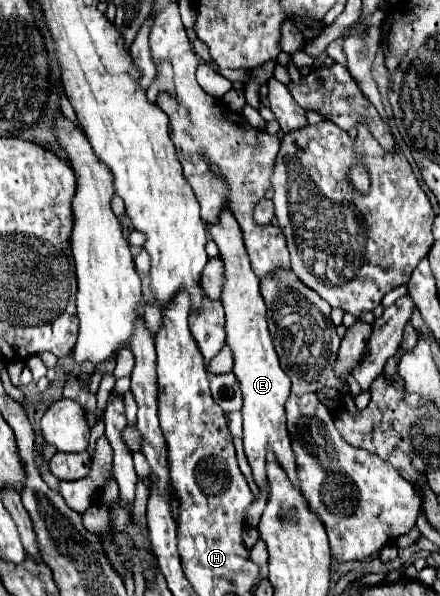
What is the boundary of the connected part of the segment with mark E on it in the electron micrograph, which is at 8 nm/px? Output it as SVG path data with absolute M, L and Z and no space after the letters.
M222 210L218 222L208 224L208 232L220 250L220 258L224 262L224 284L222 284L222 306L226 312L226 346L234 356L234 376L240 382L244 406L244 452L248 464L252 468L254 480L258 486L268 486L266 480L266 448L270 446L286 470L288 478L298 486L296 470L294 470L294 452L290 450L288 430L286 430L286 414L284 404L290 396L290 378L280 368L278 356L274 352L274 344L266 324L266 306L260 296L260 282L250 266L242 232L230 210Z

